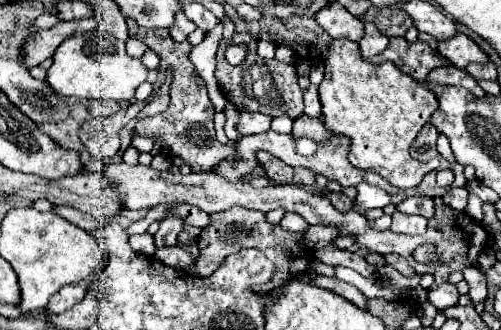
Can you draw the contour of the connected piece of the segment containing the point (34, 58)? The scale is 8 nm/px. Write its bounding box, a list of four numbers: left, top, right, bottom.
[24,16,98,68]

